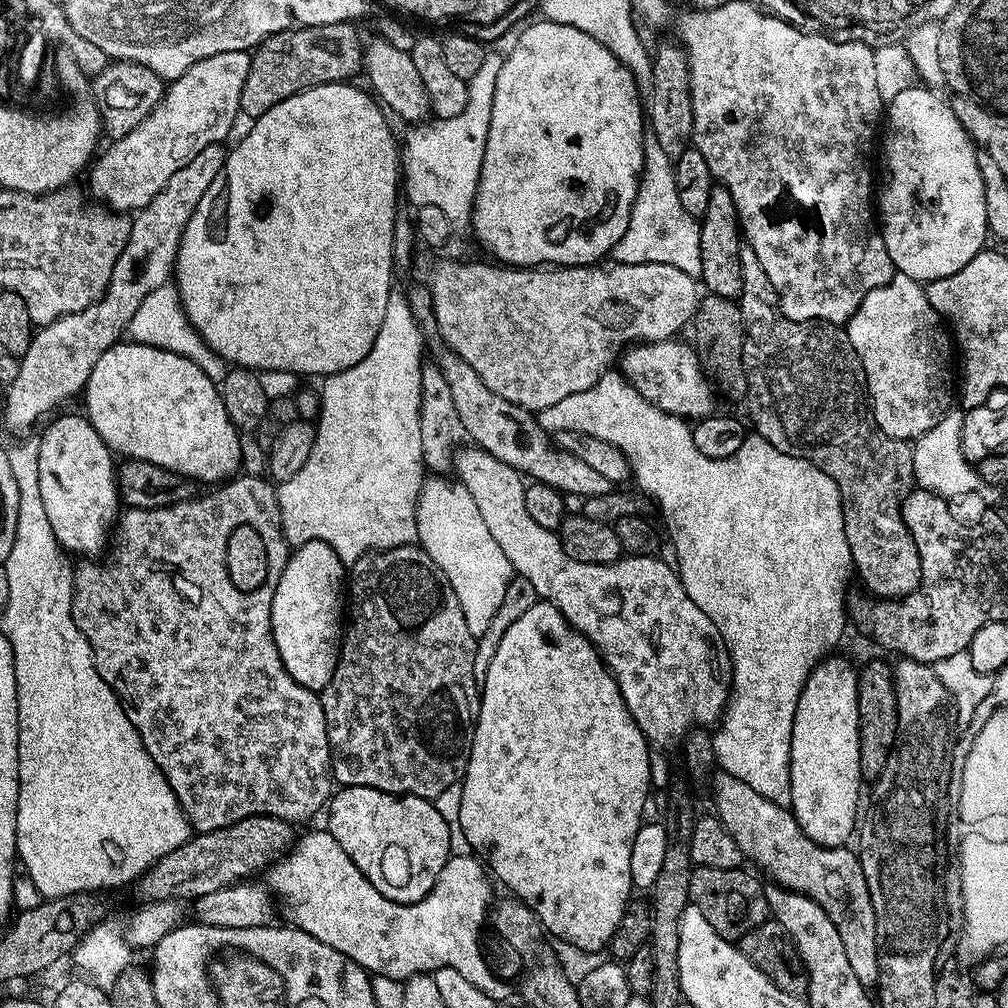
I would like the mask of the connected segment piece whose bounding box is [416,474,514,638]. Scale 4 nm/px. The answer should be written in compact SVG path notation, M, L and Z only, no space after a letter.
M440 474L425 479L416 507L416 538L419 547L430 554L450 586L454 586L462 614L466 614L466 627L472 636L479 638L486 634L486 626L490 626L498 606L502 606L506 586L510 586L514 573L506 554L502 554L490 530L486 530L486 522L482 522L482 514L478 514L478 505L470 498L470 490L455 479L444 479L448 478Z

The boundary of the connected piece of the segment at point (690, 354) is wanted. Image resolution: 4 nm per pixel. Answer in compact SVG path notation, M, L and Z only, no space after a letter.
M680 338L633 344L619 357L618 368L634 390L646 398L646 402L658 410L669 412L671 416L703 418L717 411L717 393L700 363L695 347L688 342L683 344Z

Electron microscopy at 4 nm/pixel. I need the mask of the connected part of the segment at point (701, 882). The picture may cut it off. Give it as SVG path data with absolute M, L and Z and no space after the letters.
M696 866L692 869L688 899L691 904L698 906L698 910L702 910L706 922L714 926L723 940L739 941L741 936L757 928L770 916L765 885L759 884L750 873L744 871L743 867L714 870Z

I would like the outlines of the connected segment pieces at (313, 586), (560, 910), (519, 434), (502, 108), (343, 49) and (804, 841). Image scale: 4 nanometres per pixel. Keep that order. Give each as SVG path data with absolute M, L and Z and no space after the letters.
M311 540L299 545L289 555L284 564L282 574L278 578L278 586L274 590L274 602L270 606L270 622L274 646L278 646L278 654L282 658L282 666L302 686L311 692L321 693L332 680L336 663L340 660L342 643L342 620L340 615L346 612L346 565L338 558L338 554L325 540Z
M538 602L518 618L502 634L498 650L490 658L486 678L480 688L480 713L476 715L476 729L472 735L472 749L468 759L468 768L462 777L462 806L460 807L460 829L464 835L463 843L481 861L486 862L489 873L496 872L495 879L509 888L511 895L524 903L540 920L549 937L557 936L584 952L596 952L607 949L614 930L622 922L622 914L628 909L633 895L632 875L630 874L630 846L634 846L634 834L638 834L645 819L644 803L652 788L650 778L650 745L642 730L634 722L616 680L612 677L604 661L600 659L596 647L581 632L569 624L558 609L547 602Z
M431 287L407 289L406 295L410 302L410 310L414 310L414 318L424 331L427 351L437 356L435 359L438 361L441 374L445 376L447 385L450 386L459 421L465 426L467 439L475 447L494 454L500 462L506 462L506 466L514 466L533 481L554 486L568 498L572 496L587 498L613 491L614 484L609 478L598 474L593 467L586 466L585 462L574 454L557 448L533 413L527 412L514 402L506 402L506 398L494 394L490 386L486 386L486 382L482 382L482 378L474 374L471 366L445 344L440 336L440 327L436 325Z
M543 18L537 19L537 24L532 24L520 37L516 40L516 45L509 52L502 64L502 70L499 71L498 82L495 83L494 89L494 106L490 117L490 130L486 134L486 154L482 154L482 174L480 175L480 185L476 191L476 201L472 207L472 223L471 231L476 231L476 236L480 239L480 244L495 258L501 265L511 266L514 268L535 268L537 266L592 266L603 256L607 257L611 253L612 248L618 242L618 238L622 238L622 234L626 234L626 226L630 222L630 210L632 203L636 197L636 191L640 185L640 171L644 165L644 134L646 131L646 108L642 103L642 93L640 87L636 84L636 80L630 74L630 70L626 68L618 60L614 58L614 54L610 54L610 50L606 50L606 46L602 46L602 42L594 42L594 38L590 38L590 34L582 34L582 30L574 30L574 26L562 26L558 22L550 22Z
M355 23L323 24L313 28L288 28L267 36L252 52L250 74L242 86L241 113L248 118L266 114L270 106L278 106L286 98L307 88L348 82L362 68L362 40L356 37Z
M723 770L717 771L711 777L710 785L712 784L712 804L714 814L722 822L722 826L726 826L726 830L734 838L734 842L738 842L738 846L743 850L745 857L749 861L753 860L766 875L769 876L773 885L781 888L788 888L792 892L802 894L806 898L810 898L814 902L818 902L818 906L822 906L822 910L826 910L826 914L830 918L830 922L834 922L835 928L838 929L838 934L842 938L842 946L846 946L846 958L850 962L850 967L854 970L854 975L858 978L858 982L862 982L865 988L872 990L880 983L880 967L878 966L878 946L876 945L876 919L874 918L874 902L870 902L870 886L866 886L866 874L862 874L862 866L860 865L860 857L855 851L851 852L851 847L845 846L842 848L823 848L821 844L814 843L810 838L806 838L806 834L802 830L802 826L798 826L795 816L783 804L775 804L770 802L768 798L762 798L762 794L758 794L756 790L746 786L746 782L742 782L738 778L734 778L734 774Z

